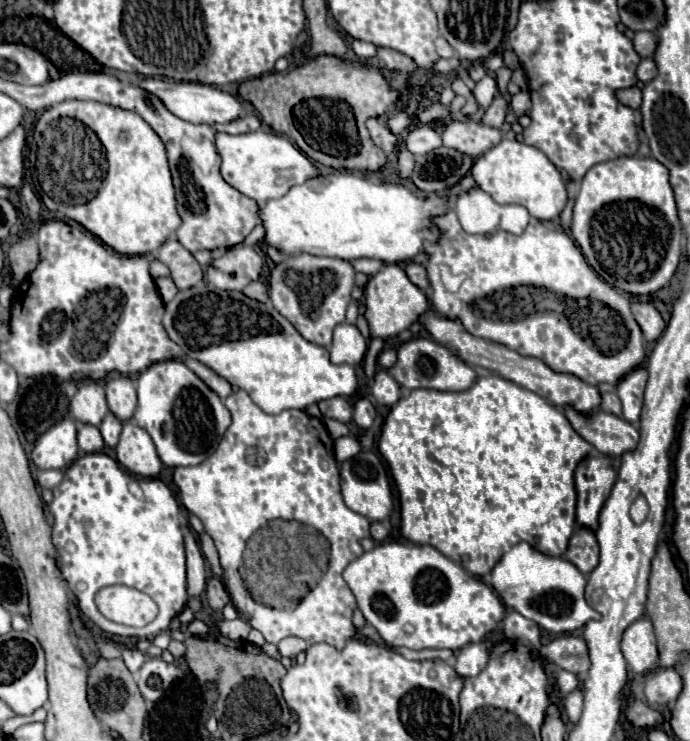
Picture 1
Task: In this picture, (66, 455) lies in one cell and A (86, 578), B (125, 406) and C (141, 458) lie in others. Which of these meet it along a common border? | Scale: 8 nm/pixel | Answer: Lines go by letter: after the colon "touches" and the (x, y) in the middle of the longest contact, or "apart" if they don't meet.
A: touches (72, 463)
B: apart
C: apart

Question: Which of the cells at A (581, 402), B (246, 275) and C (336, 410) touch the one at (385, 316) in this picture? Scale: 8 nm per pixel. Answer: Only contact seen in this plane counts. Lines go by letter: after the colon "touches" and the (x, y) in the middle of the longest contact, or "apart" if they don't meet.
A: touches (423, 314)
B: apart
C: apart

